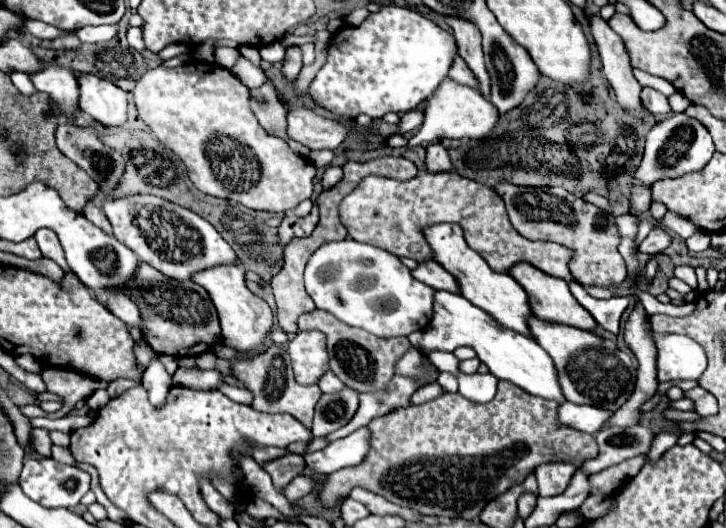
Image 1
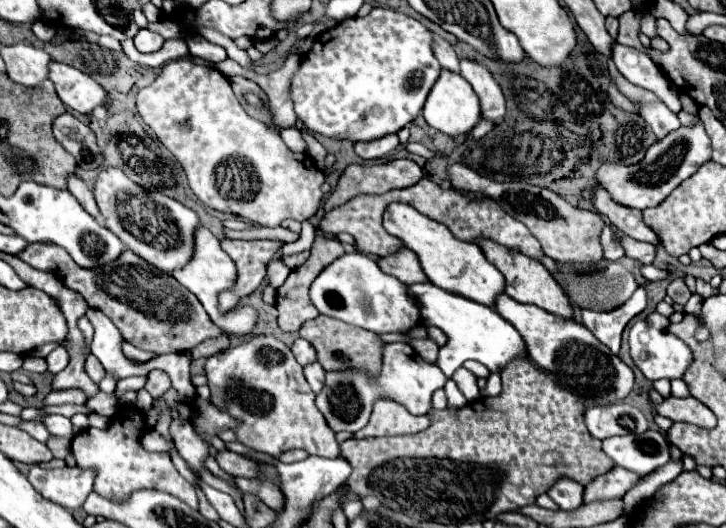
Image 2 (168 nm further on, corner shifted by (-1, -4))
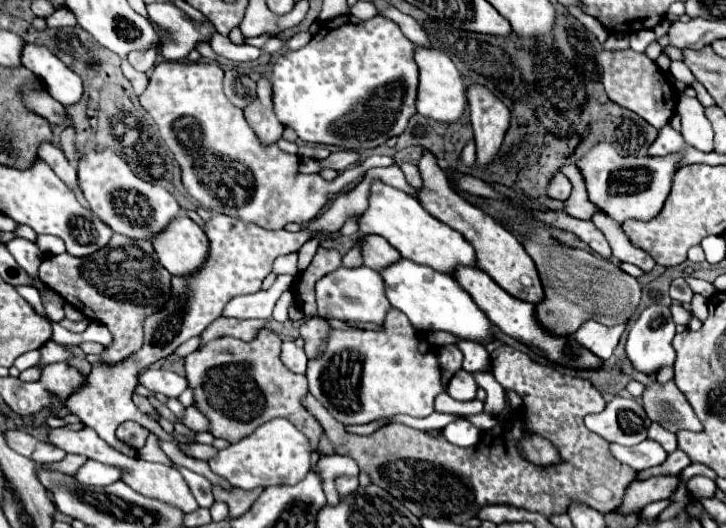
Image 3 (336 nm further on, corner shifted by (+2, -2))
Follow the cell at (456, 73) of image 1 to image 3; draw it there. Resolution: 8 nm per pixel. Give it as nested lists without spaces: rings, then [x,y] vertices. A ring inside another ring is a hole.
[[[387,7],[387,9],[379,11],[379,15],[395,21],[395,23],[399,25],[399,29],[403,31],[403,35],[405,35],[409,41],[413,41],[415,45],[421,45],[421,47],[429,47],[429,45],[431,45],[429,39],[427,39],[427,33],[423,31],[423,27],[421,27],[413,17],[401,13],[401,11],[395,9],[395,7]]]

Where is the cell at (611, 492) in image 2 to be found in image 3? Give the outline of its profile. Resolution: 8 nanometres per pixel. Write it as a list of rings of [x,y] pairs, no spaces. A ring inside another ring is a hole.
[[[675,449],[675,451],[667,457],[667,461],[665,461],[663,465],[659,465],[659,467],[655,467],[655,469],[645,469],[645,471],[641,471],[637,479],[647,479],[647,477],[659,475],[659,473],[671,473],[671,475],[673,475],[673,473],[681,473],[689,463],[691,463],[691,459],[687,457],[687,453],[683,453],[681,449]]]

